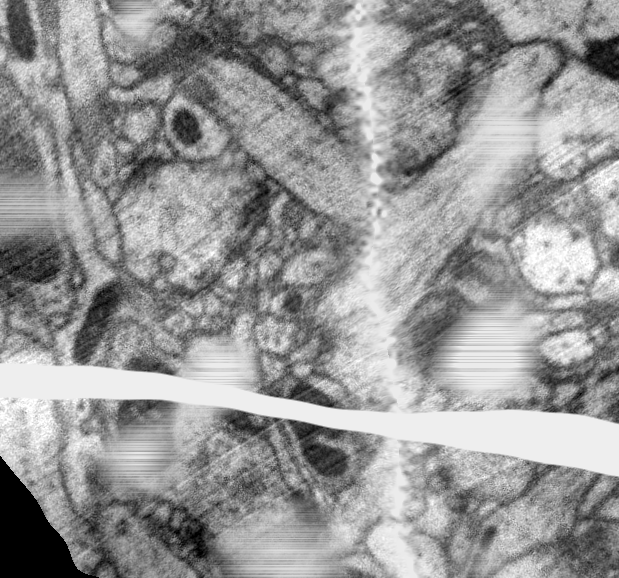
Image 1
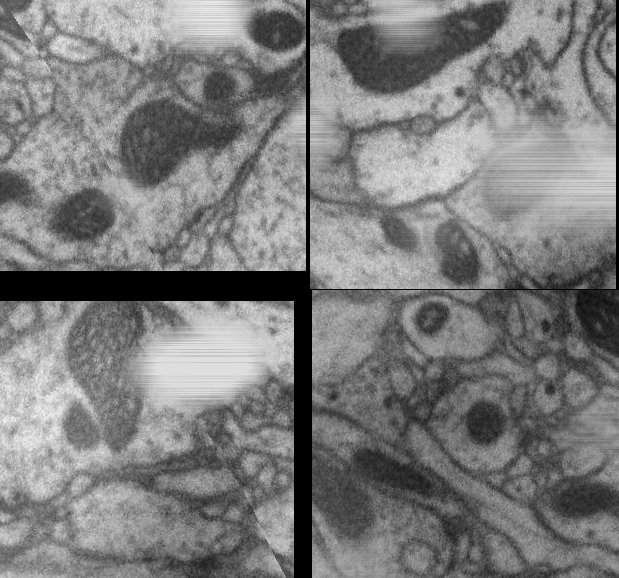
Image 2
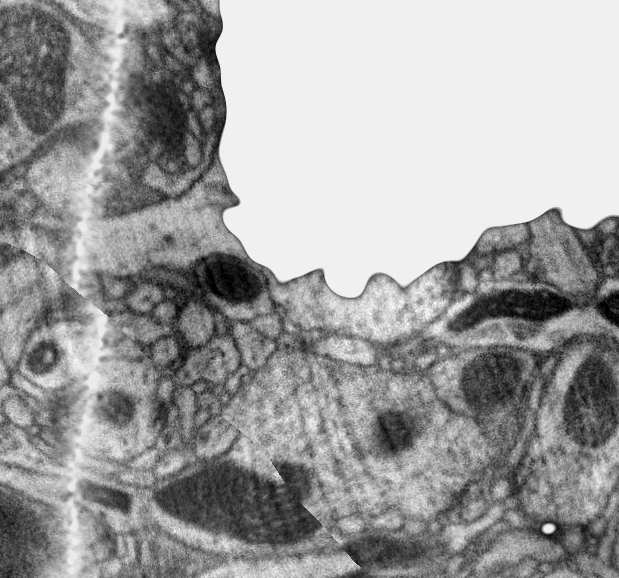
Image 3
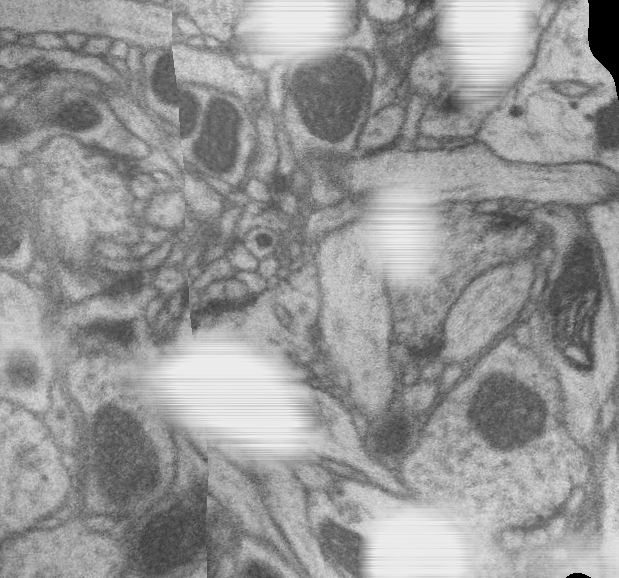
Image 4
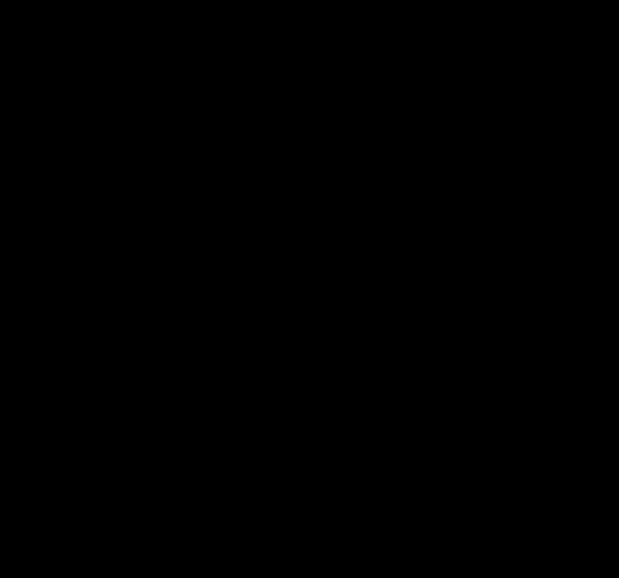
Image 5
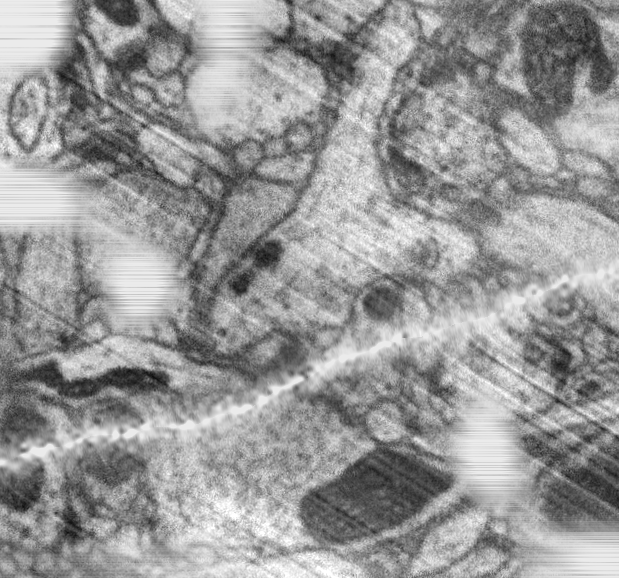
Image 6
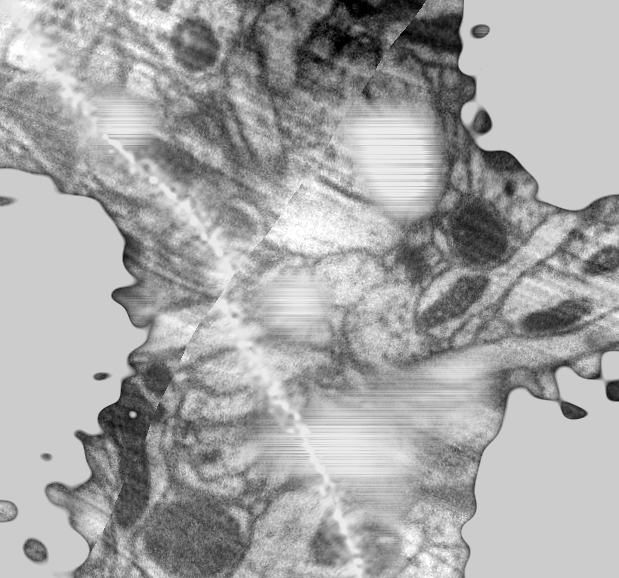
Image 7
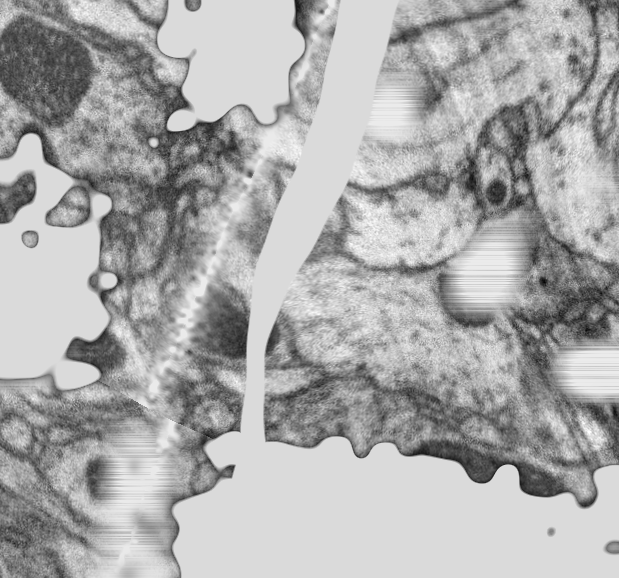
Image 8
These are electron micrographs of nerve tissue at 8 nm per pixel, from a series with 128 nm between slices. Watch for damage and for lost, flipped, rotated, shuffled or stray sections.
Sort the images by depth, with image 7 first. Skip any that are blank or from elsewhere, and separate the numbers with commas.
7, 4, 1, 6, 3, 2, 8

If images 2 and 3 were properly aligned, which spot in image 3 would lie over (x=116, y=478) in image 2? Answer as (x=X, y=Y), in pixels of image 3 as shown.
(x=50, y=157)

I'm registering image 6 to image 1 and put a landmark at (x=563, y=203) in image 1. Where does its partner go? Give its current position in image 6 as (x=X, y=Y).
(x=269, y=63)

